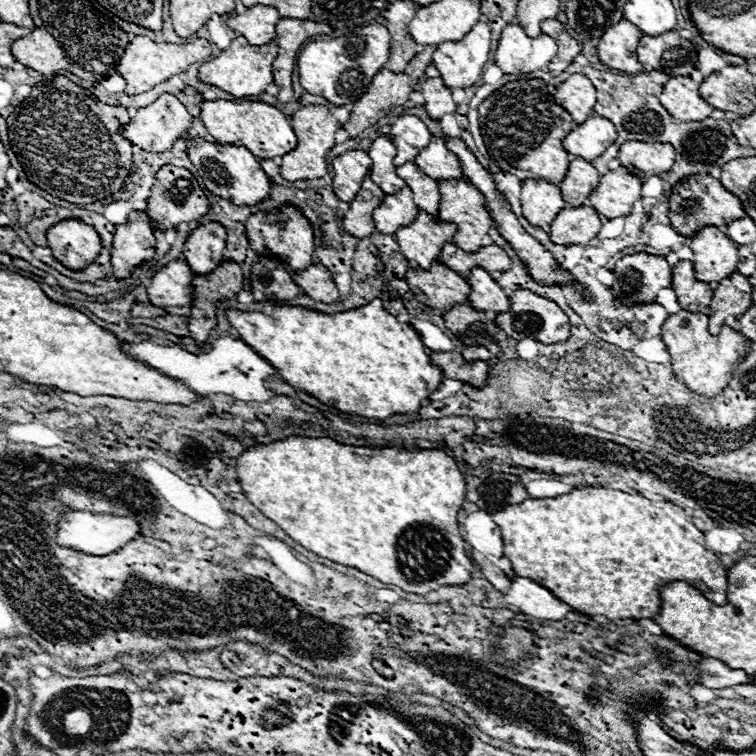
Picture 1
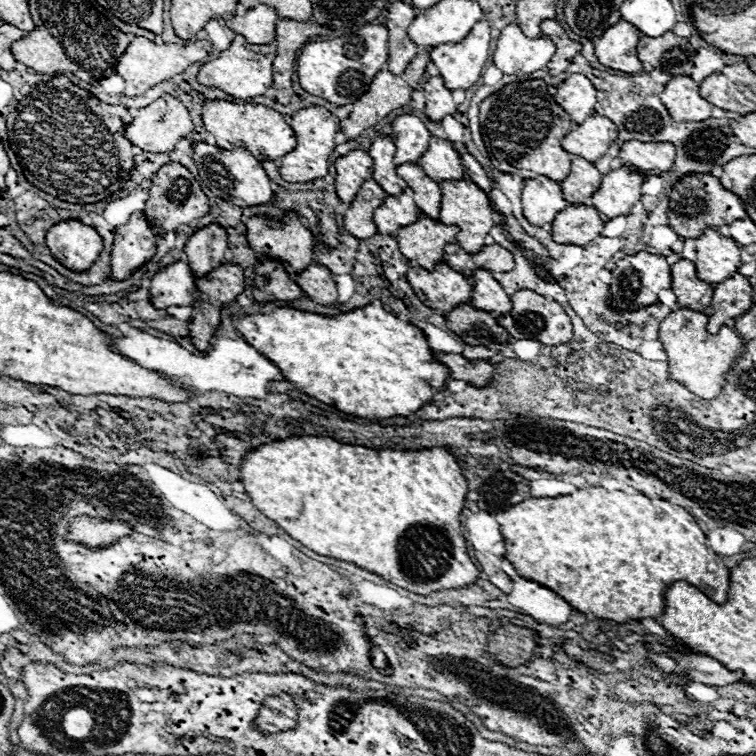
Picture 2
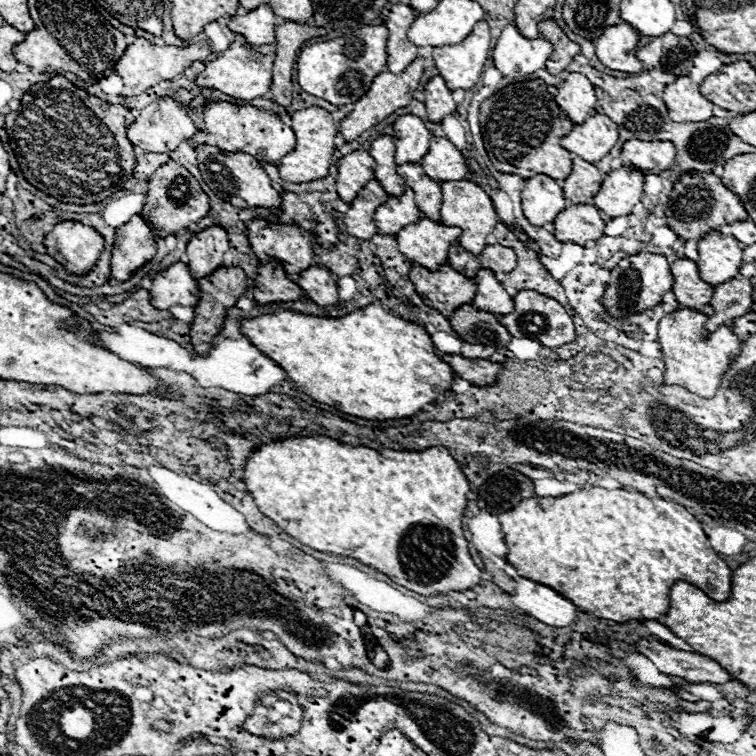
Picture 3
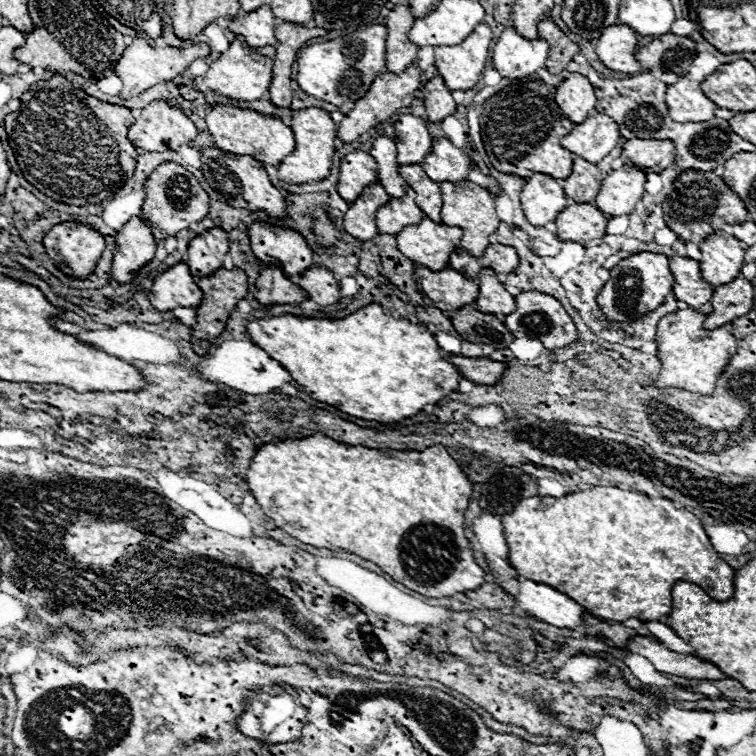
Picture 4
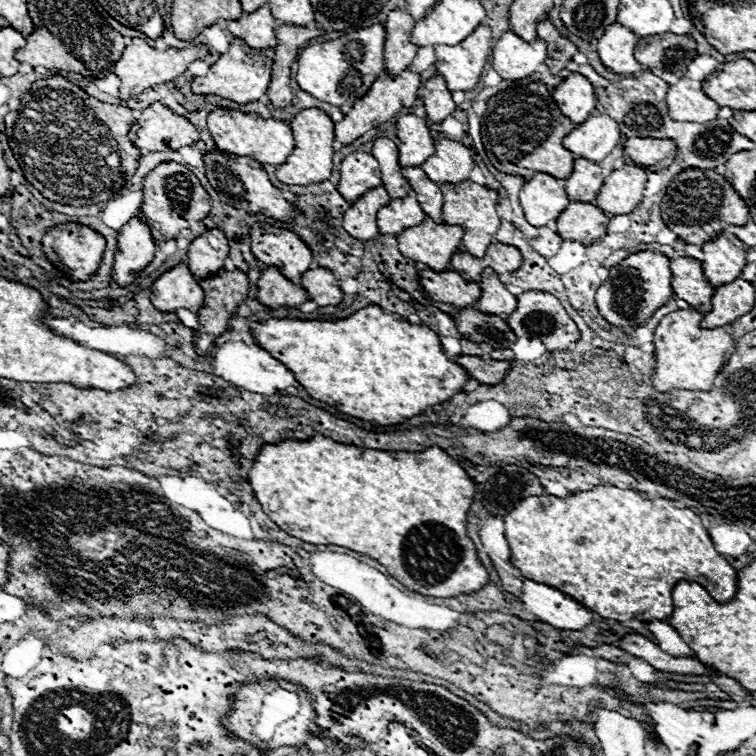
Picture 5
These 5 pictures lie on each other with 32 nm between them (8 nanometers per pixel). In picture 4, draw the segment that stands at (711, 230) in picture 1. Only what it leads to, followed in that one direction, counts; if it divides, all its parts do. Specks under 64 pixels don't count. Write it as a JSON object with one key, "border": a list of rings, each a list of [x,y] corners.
{"border":[[[714,232],[710,234],[706,240],[700,242],[700,270],[704,272],[704,280],[708,280],[708,284],[712,284],[716,288],[716,284],[726,284],[728,280],[734,280],[740,274],[740,268],[744,266],[744,246],[740,240],[736,240],[734,236],[722,234],[722,232]]]}

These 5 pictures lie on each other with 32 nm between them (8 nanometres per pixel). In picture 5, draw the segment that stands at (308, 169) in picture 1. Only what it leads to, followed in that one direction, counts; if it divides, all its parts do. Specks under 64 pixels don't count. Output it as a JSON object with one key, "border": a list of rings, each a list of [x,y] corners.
{"border":[[[306,108],[300,110],[292,122],[290,128],[294,132],[294,152],[288,156],[284,164],[278,166],[278,180],[284,184],[312,184],[312,182],[324,182],[328,180],[332,172],[332,156],[334,156],[334,122],[330,116],[318,108]]]}

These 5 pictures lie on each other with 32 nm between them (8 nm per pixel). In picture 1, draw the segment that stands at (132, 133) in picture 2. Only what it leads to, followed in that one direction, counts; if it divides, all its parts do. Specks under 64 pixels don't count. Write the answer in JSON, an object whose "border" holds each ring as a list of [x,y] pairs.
{"border":[[[164,92],[156,102],[152,102],[150,106],[138,108],[138,114],[124,126],[122,136],[126,140],[130,140],[134,146],[148,150],[148,152],[164,152],[170,150],[170,146],[178,140],[184,138],[184,134],[190,128],[190,114],[186,112],[186,108],[180,104],[180,100],[168,92]]]}

